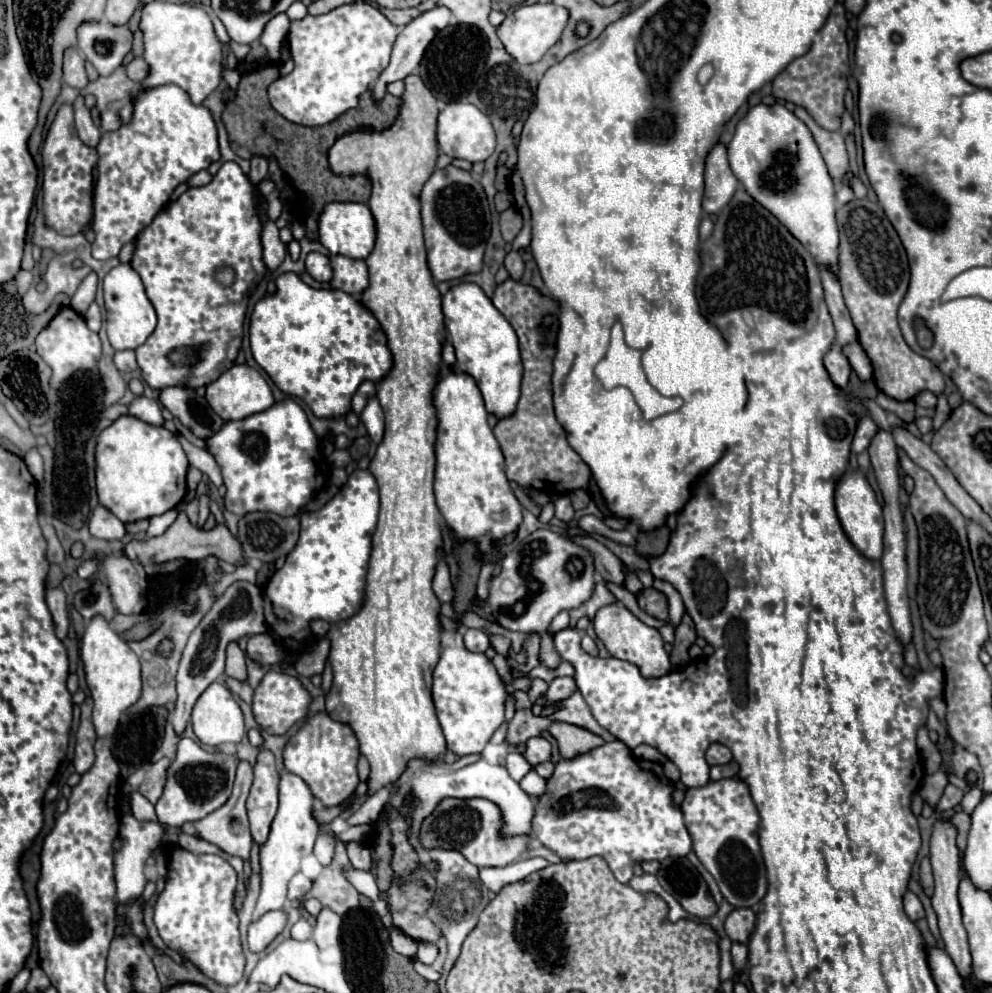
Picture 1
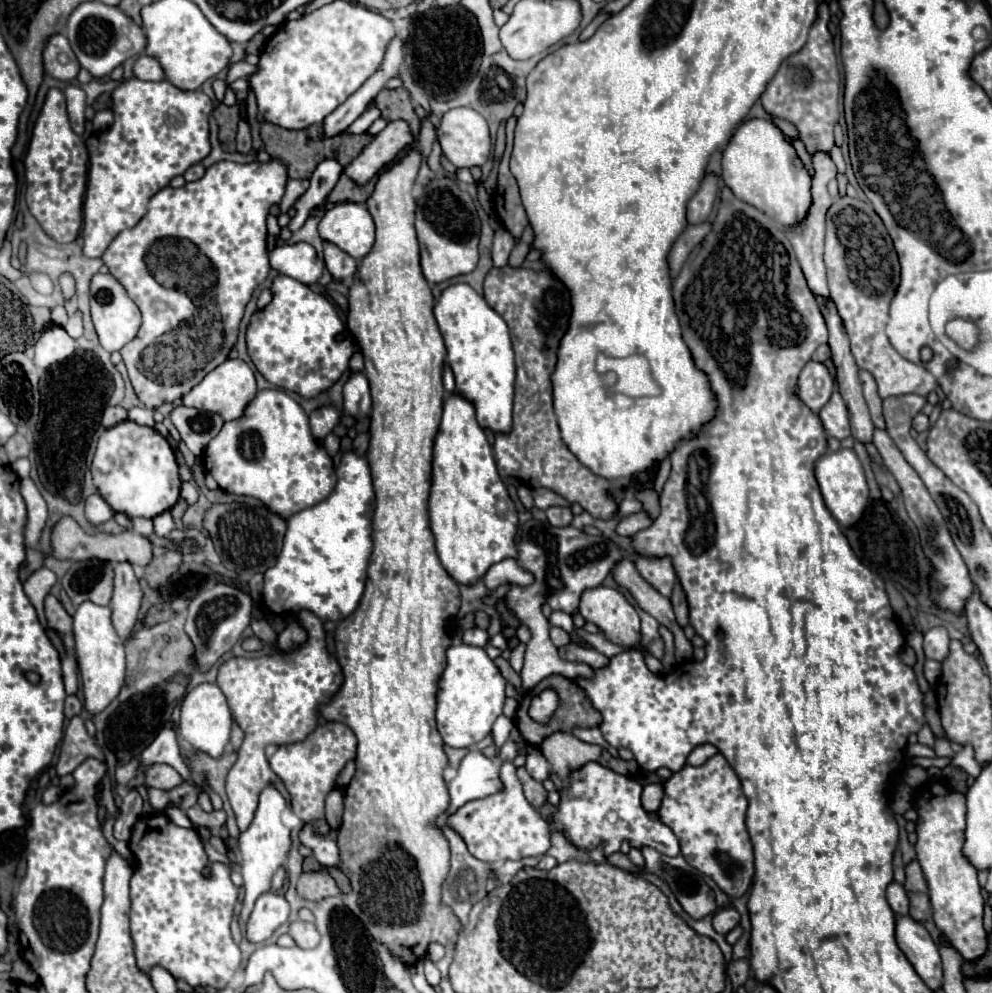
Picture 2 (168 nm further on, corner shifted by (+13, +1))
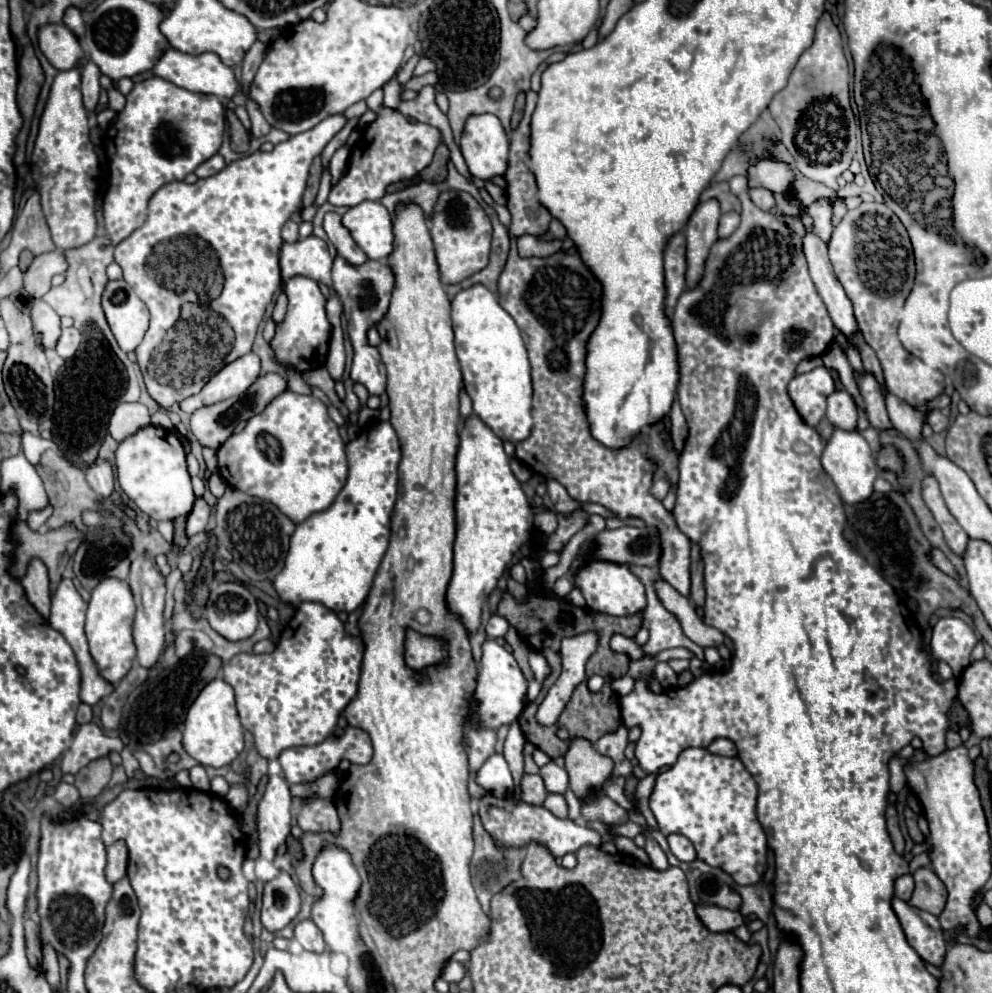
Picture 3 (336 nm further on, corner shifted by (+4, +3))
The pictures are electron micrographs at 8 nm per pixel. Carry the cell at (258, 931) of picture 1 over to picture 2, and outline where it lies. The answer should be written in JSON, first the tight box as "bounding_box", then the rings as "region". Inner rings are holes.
{"bounding_box":[245,892,289,942],"region":[[[267,892],[259,896],[255,902],[255,908],[249,916],[245,936],[249,942],[265,942],[281,924],[285,924],[289,918],[289,904],[283,898],[283,894]]]}

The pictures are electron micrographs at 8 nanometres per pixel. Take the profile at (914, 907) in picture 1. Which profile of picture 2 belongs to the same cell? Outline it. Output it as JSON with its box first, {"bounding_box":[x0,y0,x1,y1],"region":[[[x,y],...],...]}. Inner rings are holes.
{"bounding_box":[887,882,909,916],"region":[[[891,882],[887,886],[887,902],[889,902],[889,906],[891,906],[891,910],[895,914],[899,914],[899,916],[907,916],[909,914],[909,898],[907,898],[907,894],[905,894],[901,884]]]}

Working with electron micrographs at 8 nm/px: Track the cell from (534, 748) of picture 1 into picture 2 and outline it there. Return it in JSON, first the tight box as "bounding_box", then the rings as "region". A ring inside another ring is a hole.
{"bounding_box":[525,744,549,782],"region":[[[527,744],[525,768],[537,782],[543,782],[549,776],[549,762],[545,760],[543,752],[537,746],[531,746],[531,744]]]}

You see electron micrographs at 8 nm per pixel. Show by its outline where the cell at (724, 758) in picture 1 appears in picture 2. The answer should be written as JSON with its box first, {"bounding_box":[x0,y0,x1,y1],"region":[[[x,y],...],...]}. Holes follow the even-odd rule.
{"bounding_box":[657,754,753,898],"region":[[[723,754],[711,756],[703,766],[685,766],[681,772],[675,772],[665,782],[665,798],[657,816],[663,824],[667,824],[681,844],[681,854],[685,860],[697,868],[699,872],[707,874],[729,898],[741,898],[753,880],[753,846],[745,828],[745,814],[747,814],[747,798],[741,790],[741,782]]]}

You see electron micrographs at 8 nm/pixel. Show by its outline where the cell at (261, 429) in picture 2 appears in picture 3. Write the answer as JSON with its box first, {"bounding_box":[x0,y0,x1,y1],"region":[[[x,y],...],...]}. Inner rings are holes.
{"bounding_box":[218,390,348,524],"region":[[[290,390],[280,394],[280,398],[276,398],[272,406],[268,406],[268,410],[264,410],[264,414],[256,414],[256,418],[250,418],[242,432],[232,434],[218,448],[218,468],[220,476],[232,488],[238,488],[248,496],[272,502],[294,524],[304,522],[304,518],[314,512],[326,510],[346,484],[348,476],[344,442],[340,438],[338,426],[328,416],[326,404],[316,396],[300,396]]]}

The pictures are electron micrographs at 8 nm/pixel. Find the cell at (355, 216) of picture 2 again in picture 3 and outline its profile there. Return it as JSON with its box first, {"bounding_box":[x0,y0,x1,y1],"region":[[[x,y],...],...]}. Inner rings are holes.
{"bounding_box":[344,202,392,260],"region":[[[362,202],[344,214],[344,226],[372,260],[386,260],[392,252],[392,216],[380,202]]]}

